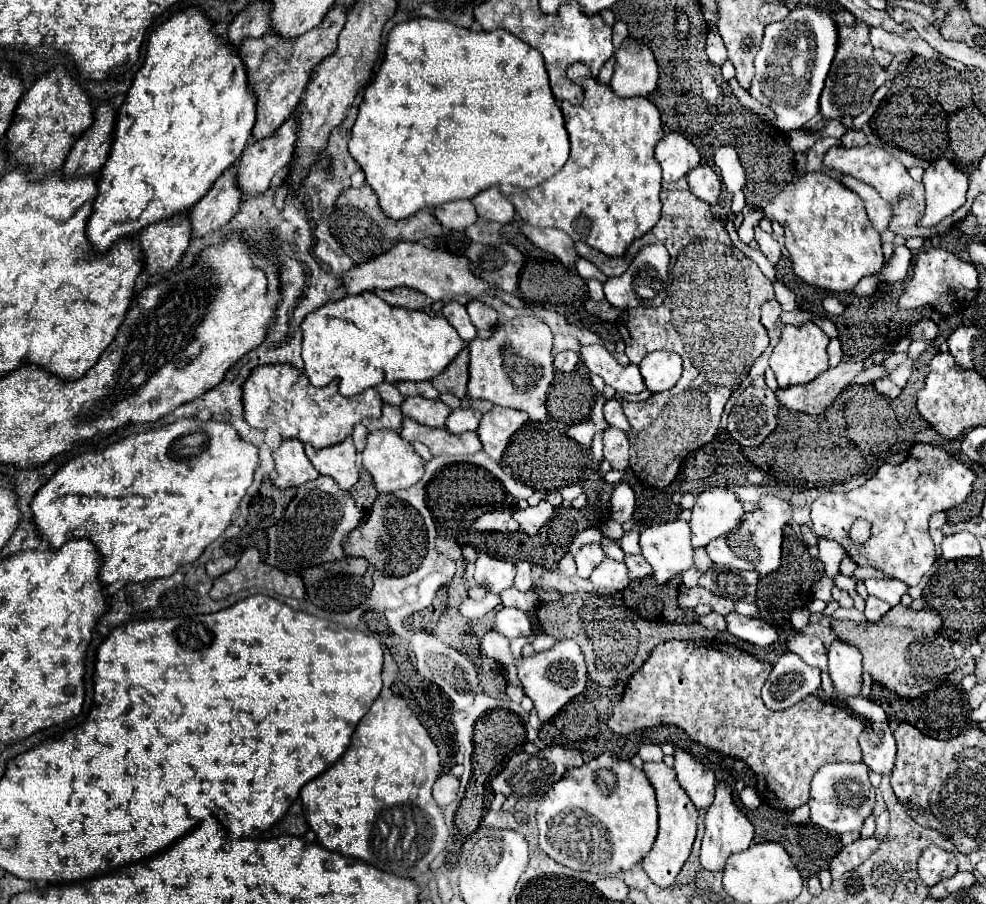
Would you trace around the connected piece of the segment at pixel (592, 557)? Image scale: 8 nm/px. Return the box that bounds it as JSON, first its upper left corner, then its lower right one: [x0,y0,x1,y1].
[576,544,604,578]

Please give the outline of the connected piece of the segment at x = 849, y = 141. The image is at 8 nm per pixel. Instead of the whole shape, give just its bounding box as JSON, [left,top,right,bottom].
[842,130,868,148]

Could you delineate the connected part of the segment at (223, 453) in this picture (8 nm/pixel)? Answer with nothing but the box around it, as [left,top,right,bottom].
[30,418,258,586]

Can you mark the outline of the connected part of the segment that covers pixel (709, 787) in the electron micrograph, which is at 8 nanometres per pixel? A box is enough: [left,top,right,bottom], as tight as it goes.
[674,748,716,810]

